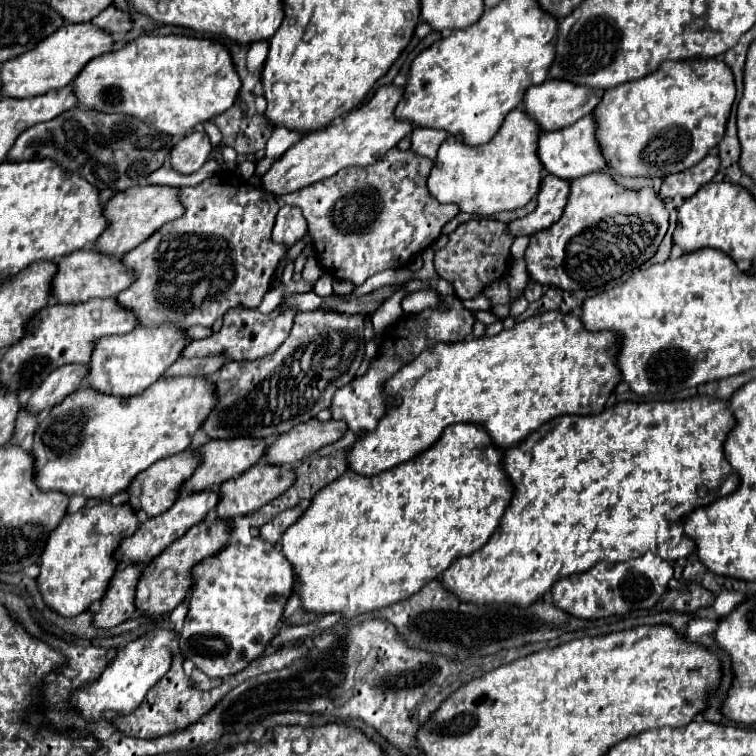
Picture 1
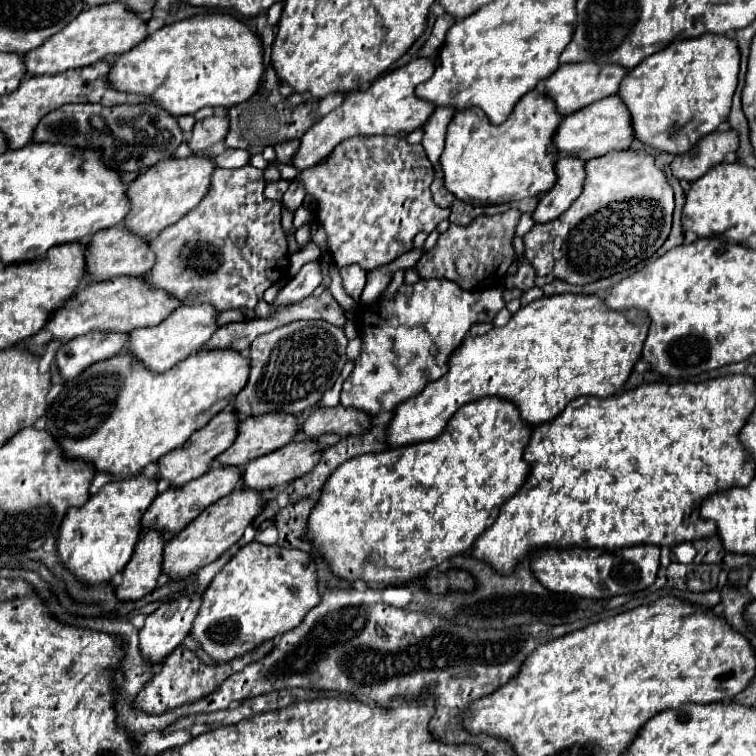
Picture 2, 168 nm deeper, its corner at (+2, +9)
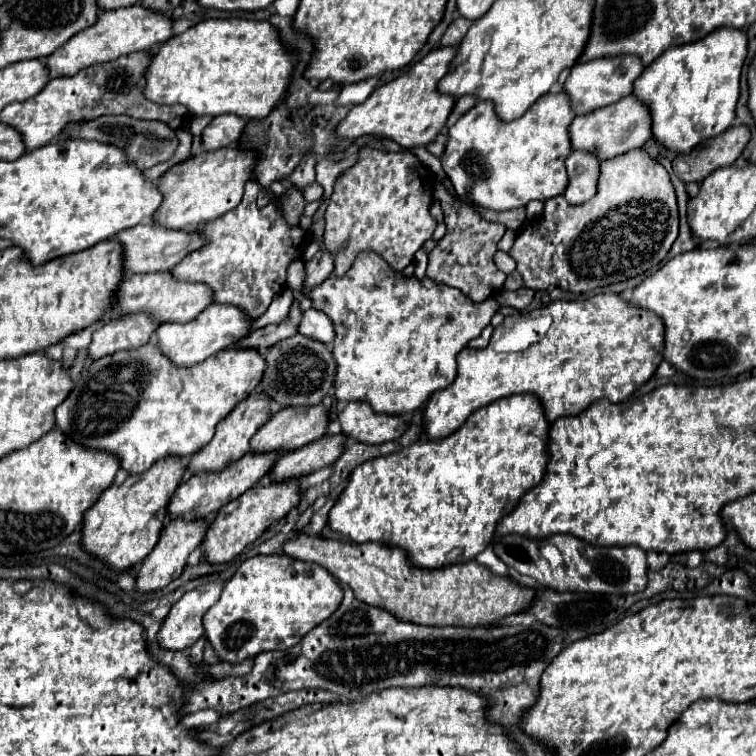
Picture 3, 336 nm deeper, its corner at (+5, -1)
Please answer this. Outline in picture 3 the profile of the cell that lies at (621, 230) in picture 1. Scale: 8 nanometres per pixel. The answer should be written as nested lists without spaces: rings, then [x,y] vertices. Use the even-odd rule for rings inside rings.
[[[634,149],[626,155],[606,159],[600,165],[598,193],[582,203],[570,205],[562,195],[544,201],[544,211],[540,217],[526,221],[508,251],[516,261],[516,271],[522,275],[524,285],[534,291],[544,291],[550,285],[556,285],[564,291],[586,293],[604,285],[620,283],[636,275],[656,269],[668,255],[672,243],[678,237],[678,205],[676,193],[670,181],[668,171],[652,159],[644,149]]]

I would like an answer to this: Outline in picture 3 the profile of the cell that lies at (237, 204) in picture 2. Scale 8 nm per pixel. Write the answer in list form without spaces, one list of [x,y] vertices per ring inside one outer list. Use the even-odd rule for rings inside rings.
[[[248,181],[246,183],[246,191],[244,191],[244,199],[242,203],[232,209],[230,213],[206,223],[202,227],[202,233],[206,233],[206,239],[208,243],[198,249],[198,251],[192,251],[194,255],[186,255],[186,259],[182,259],[174,269],[172,269],[172,275],[180,281],[190,281],[190,283],[206,283],[212,291],[214,291],[214,301],[216,303],[230,303],[230,305],[236,305],[240,309],[244,309],[248,315],[252,317],[260,317],[266,307],[270,305],[272,297],[282,291],[284,287],[284,281],[286,281],[286,269],[292,261],[298,261],[304,253],[304,247],[308,241],[308,231],[302,231],[300,225],[288,225],[284,215],[282,215],[282,209],[280,209],[280,203],[278,201],[270,201],[266,207],[258,209],[256,207],[256,181]]]

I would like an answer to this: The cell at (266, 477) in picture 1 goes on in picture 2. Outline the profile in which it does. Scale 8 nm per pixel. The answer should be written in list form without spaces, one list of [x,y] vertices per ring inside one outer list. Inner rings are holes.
[[[297,439],[285,447],[253,459],[241,475],[245,489],[275,489],[311,471],[321,457],[321,449],[311,439]]]

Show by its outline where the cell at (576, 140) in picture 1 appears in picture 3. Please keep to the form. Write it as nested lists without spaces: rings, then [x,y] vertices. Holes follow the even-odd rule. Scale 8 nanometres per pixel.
[[[634,95],[604,107],[602,111],[590,111],[590,115],[580,115],[570,125],[570,139],[574,149],[596,151],[598,159],[612,159],[622,153],[628,153],[636,147],[642,147],[652,137],[652,117],[650,109]]]

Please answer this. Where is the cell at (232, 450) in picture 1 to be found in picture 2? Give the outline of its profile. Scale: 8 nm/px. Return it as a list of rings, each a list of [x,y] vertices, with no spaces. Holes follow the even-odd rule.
[[[269,413],[265,417],[247,417],[237,425],[233,445],[215,457],[223,467],[243,467],[245,463],[287,445],[297,435],[299,423],[293,415]]]

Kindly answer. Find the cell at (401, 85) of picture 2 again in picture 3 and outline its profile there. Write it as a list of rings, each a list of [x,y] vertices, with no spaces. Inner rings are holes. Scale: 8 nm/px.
[[[458,45],[438,47],[430,51],[422,61],[414,63],[410,71],[392,79],[390,83],[378,87],[364,103],[354,105],[346,119],[338,125],[338,137],[362,137],[362,135],[384,135],[402,147],[428,145],[444,129],[448,115],[456,103],[452,95],[442,95],[438,91],[438,81],[448,73],[448,65],[458,53]]]

